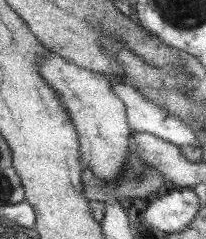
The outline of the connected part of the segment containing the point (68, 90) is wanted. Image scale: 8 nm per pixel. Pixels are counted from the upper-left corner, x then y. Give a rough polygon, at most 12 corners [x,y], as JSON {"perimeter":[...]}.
{"perimeter":[[52,50],[38,65],[75,125],[83,170],[105,183],[130,158],[109,76]]}

